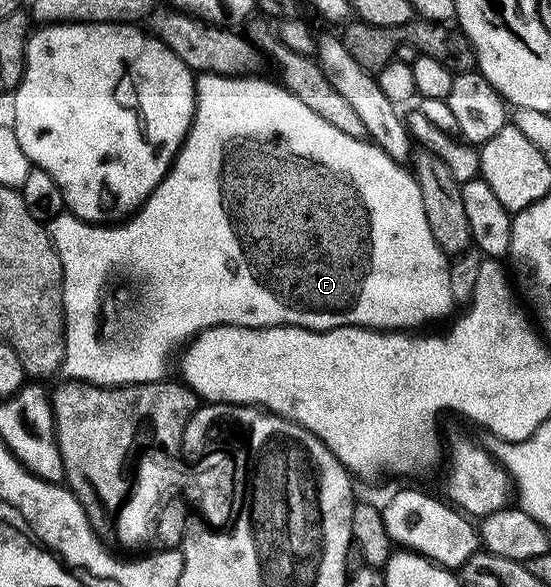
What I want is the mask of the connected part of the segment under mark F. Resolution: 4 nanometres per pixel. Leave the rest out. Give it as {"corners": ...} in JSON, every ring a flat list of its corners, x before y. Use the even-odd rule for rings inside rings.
{"corners":[[203,75,198,80,198,109,194,115,194,125,190,127,190,133,182,145,182,152,162,185,150,195,150,199,133,218,113,226,95,226,79,220,73,214,63,214,49,225,50,236,66,271,63,300,70,300,70,308,74,308,74,312,70,312,74,320,67,320,66,324,74,324,74,328,90,328,90,332,78,332,78,336,74,336,74,368,86,368,86,372,94,372,94,360,98,360,98,372,110,372,110,364,114,364,114,372,138,372,143,378,158,378,163,372,158,368,150,368,150,364,168,364,168,354,172,348,181,349,189,345,198,333,206,332,209,328,306,328,309,332,373,328,375,332,410,334,425,329,422,328,425,324,434,324,444,319,450,311,455,311,451,261,432,236,417,179,413,175,409,176,407,169,397,164,377,144,369,139,348,138,348,134,324,122,320,114,312,114,304,102,300,102,285,88,258,79],[122,272,130,272,130,280,146,280,146,296,150,296,150,300,142,300,142,304,138,304,138,300,130,300,130,312,122,312],[103,322,106,323,106,344,102,344,100,335]]}

